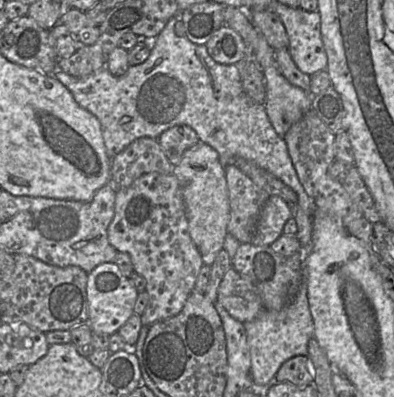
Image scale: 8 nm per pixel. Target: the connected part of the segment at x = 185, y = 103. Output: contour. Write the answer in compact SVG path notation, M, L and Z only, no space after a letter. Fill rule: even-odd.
M175 16L167 22L156 37L146 61L139 65L130 65L122 76L114 76L106 67L103 67L84 78L71 76L58 68L53 77L69 89L82 108L99 119L106 152L111 159L138 138L158 139L164 131L173 126L187 125L197 133L200 142L210 145L218 152L220 162L224 167L236 165L238 160L246 160L271 173L297 194L297 202L290 204L292 217L296 220L298 227L296 237L303 247L309 247L313 230L312 214L316 205L299 181L287 144L273 128L265 105L255 103L245 93L236 64L219 64L209 55L205 45L195 44L186 36L177 36L174 31L176 21Z

